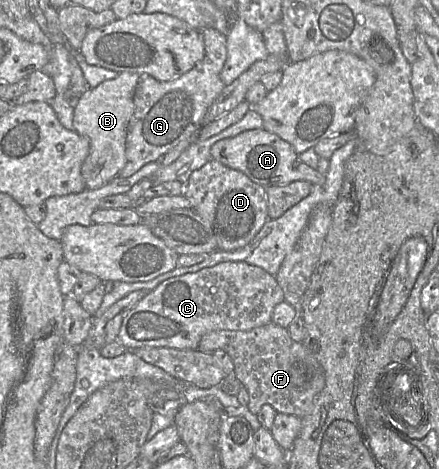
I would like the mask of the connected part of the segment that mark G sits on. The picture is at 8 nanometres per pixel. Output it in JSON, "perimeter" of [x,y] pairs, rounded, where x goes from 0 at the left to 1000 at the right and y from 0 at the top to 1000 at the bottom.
{"perimeter":[[[485,60],[456,66],[465,90],[465,122],[433,151],[369,175],[337,158],[319,158],[305,198],[305,243],[292,267],[287,352],[271,369],[294,380],[337,348],[360,339],[412,301],[446,292],[465,267],[465,249],[510,190],[501,156],[517,122],[517,75]]]}

